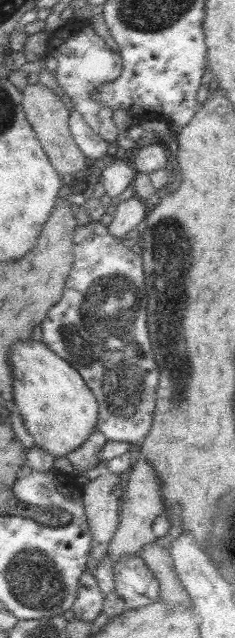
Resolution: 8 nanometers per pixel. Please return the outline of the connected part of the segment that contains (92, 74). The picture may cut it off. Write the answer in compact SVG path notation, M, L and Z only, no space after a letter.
M68 24L60 30L56 29L52 40L49 40L46 56L57 60L57 69L54 72L57 82L71 98L75 109L82 115L86 124L110 143L118 138L120 131L112 119L113 110L102 106L95 95L100 85L116 80L121 75L123 58L112 51L91 26L87 28L84 26L86 24L74 24L74 26Z

